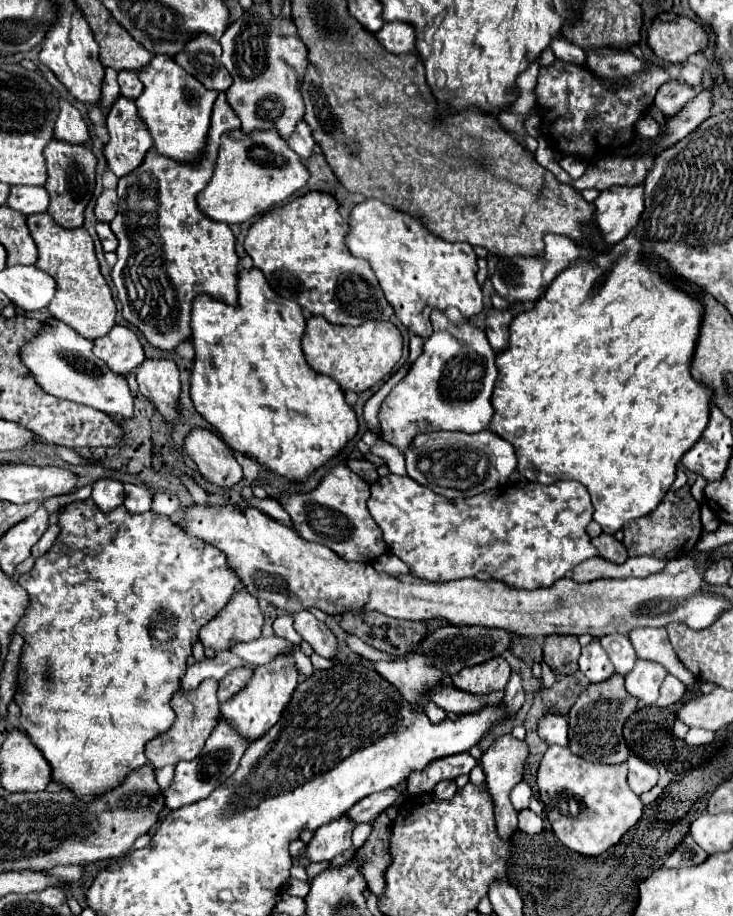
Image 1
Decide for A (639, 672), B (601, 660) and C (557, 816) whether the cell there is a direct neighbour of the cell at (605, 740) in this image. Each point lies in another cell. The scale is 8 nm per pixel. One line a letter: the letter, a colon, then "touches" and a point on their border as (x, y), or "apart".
A: touches (628, 693)
B: touches (603, 680)
C: touches (592, 761)

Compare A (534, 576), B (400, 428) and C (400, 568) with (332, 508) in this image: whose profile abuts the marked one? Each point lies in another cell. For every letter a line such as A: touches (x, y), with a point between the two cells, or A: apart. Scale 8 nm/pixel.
A: touches (374, 519)
B: apart
C: touches (379, 557)

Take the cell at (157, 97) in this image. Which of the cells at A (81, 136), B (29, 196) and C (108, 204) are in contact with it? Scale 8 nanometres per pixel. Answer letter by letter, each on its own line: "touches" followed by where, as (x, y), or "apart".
A: apart
B: apart
C: apart

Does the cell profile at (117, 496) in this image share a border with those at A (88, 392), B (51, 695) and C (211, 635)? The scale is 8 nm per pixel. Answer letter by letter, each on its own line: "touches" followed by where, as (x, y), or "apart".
A: apart
B: touches (100, 509)
C: apart

